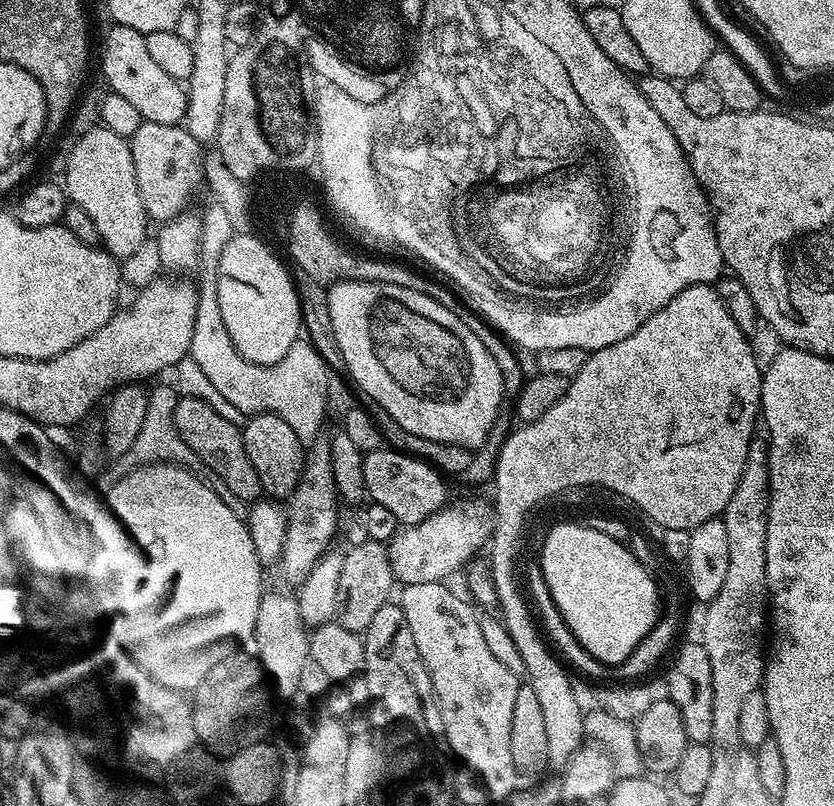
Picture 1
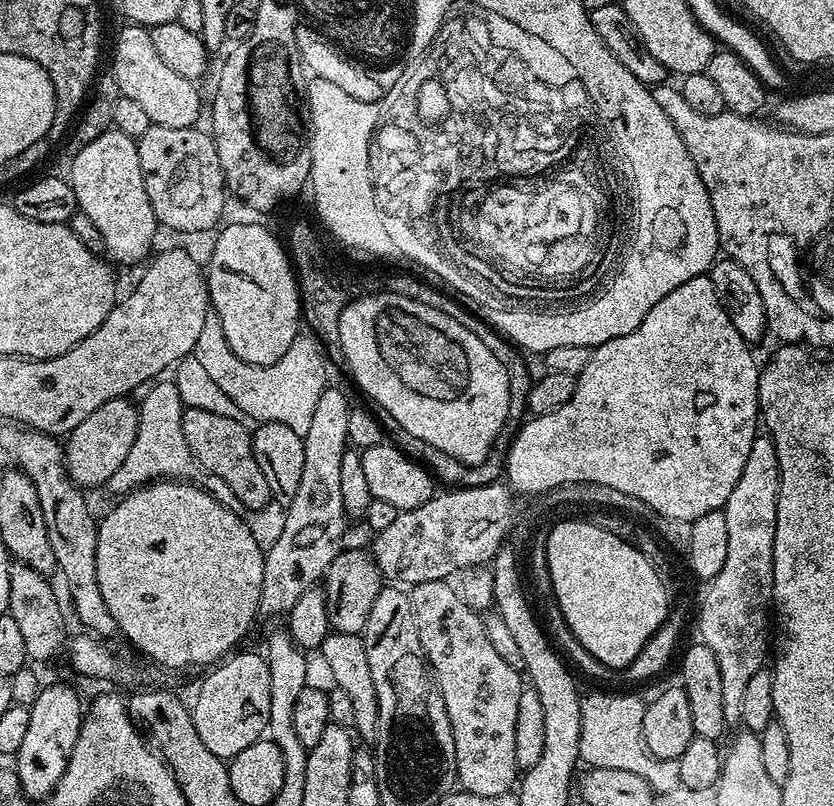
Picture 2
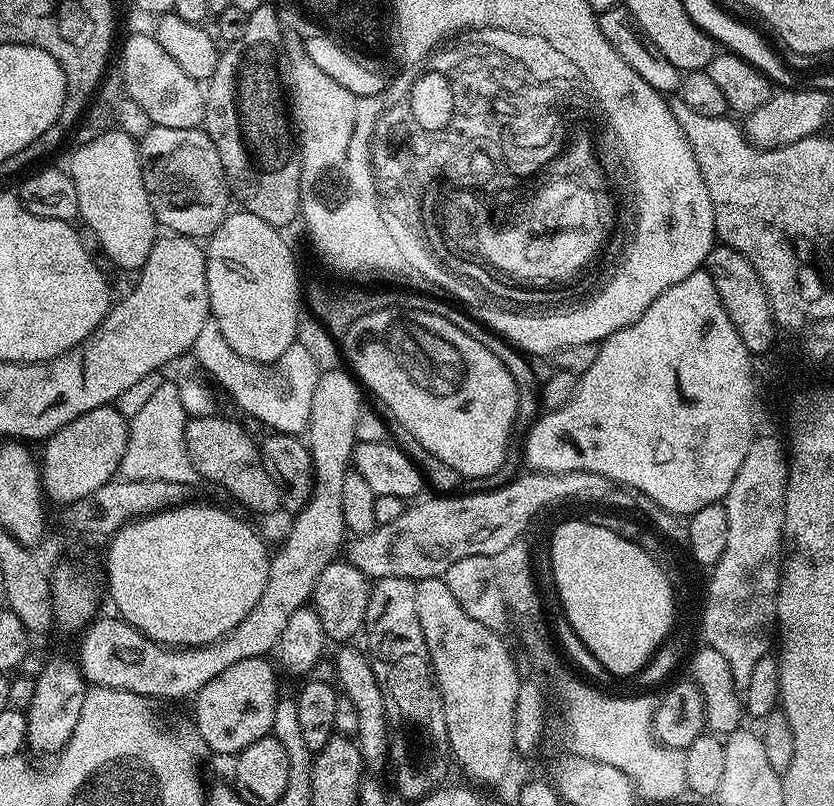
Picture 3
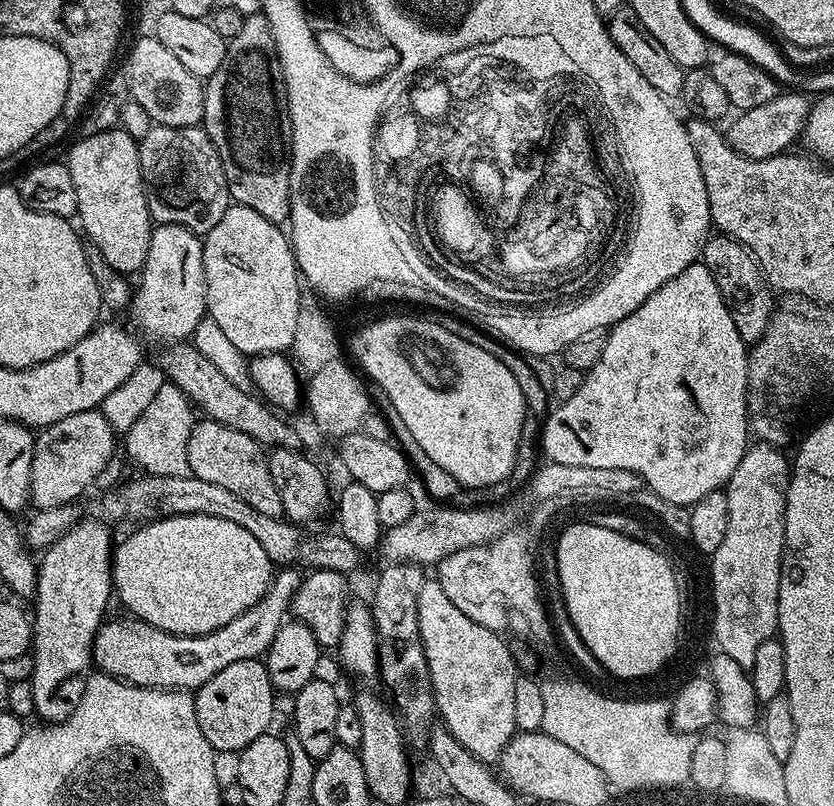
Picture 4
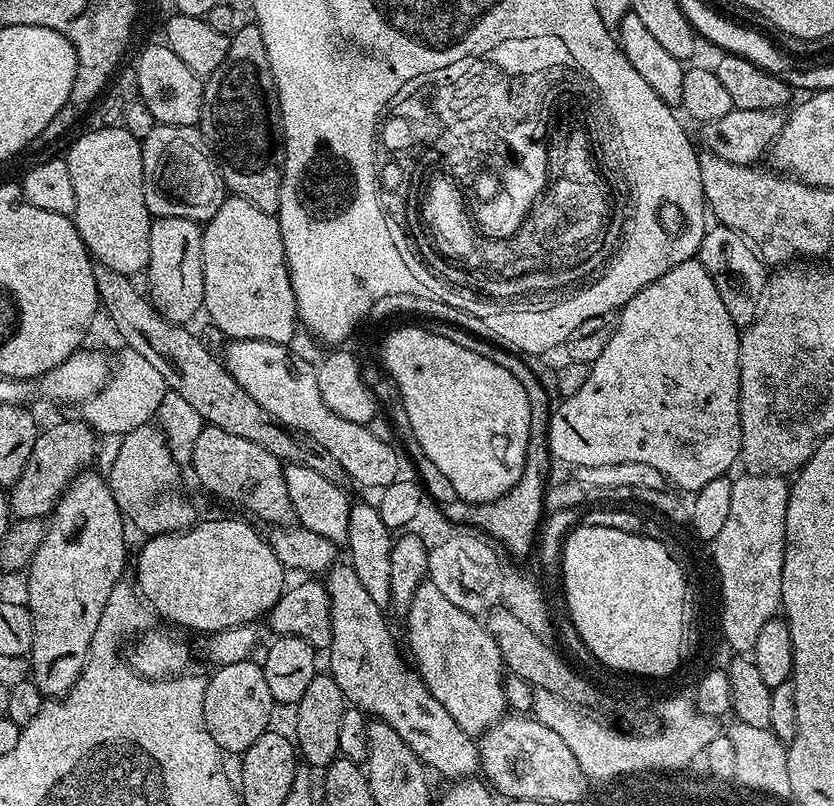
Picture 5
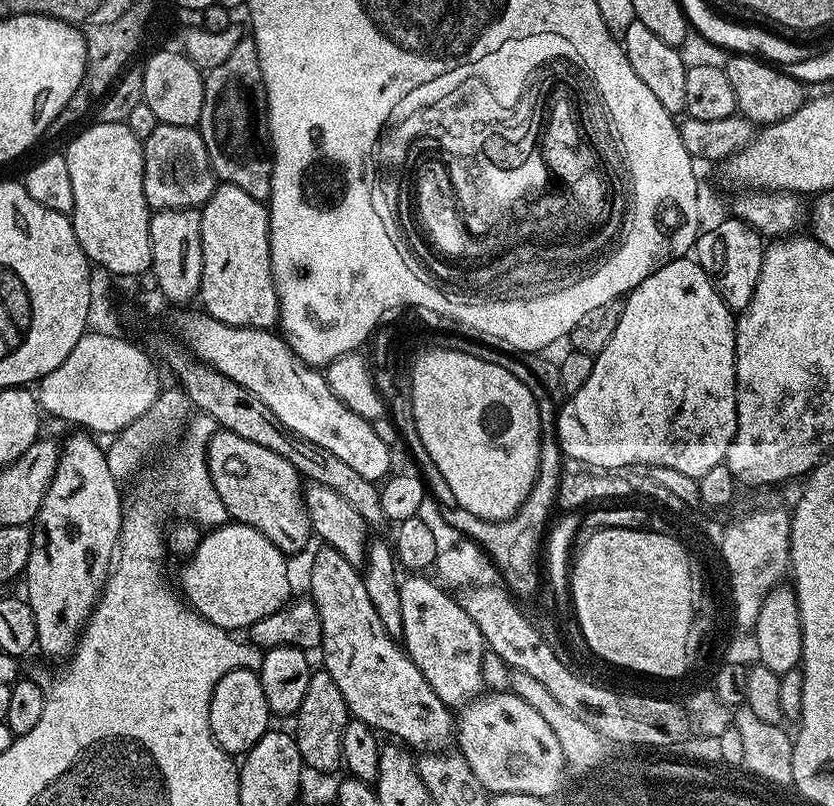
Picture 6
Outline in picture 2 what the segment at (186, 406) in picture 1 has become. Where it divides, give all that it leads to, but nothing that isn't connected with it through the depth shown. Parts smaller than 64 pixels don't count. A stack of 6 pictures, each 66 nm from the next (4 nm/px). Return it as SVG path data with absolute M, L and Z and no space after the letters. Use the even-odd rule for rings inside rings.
M185 407L182 434L186 438L186 446L190 446L190 454L198 458L200 465L210 474L218 474L218 478L222 478L222 482L226 482L230 491L240 499L242 506L255 514L273 503L272 491L258 466L258 458L254 458L252 432L247 428L249 425L243 419L232 416L224 412L211 412L208 408Z

